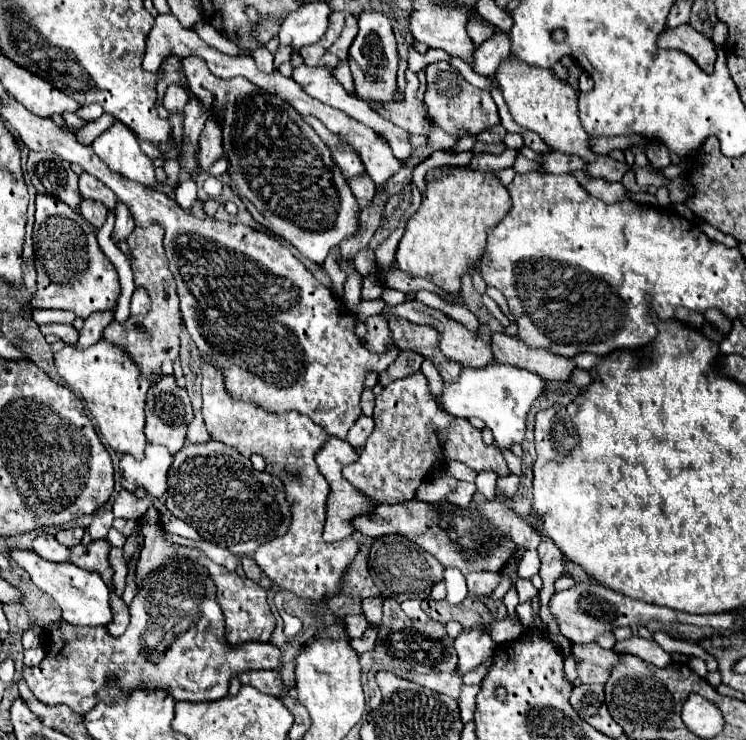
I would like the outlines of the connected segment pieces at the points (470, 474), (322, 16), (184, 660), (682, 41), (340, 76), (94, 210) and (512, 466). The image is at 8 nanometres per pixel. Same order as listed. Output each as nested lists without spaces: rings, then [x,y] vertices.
[[[458,461],[448,462],[445,465],[445,471],[460,481],[475,481],[477,477],[477,472]]]
[[[325,1],[305,3],[299,11],[287,15],[279,29],[279,43],[299,51],[305,45],[313,45],[325,31],[329,19],[329,5]]]
[[[173,563],[171,567],[163,567],[159,575],[151,575],[147,583],[143,583],[143,591],[133,599],[129,611],[131,623],[117,639],[111,637],[105,627],[73,627],[63,619],[43,625],[41,629],[47,635],[45,659],[35,667],[23,669],[23,677],[31,693],[45,705],[67,705],[79,715],[89,713],[99,703],[99,689],[111,681],[127,695],[131,689],[147,687],[147,691],[165,691],[175,701],[205,703],[223,699],[227,695],[229,681],[239,671],[283,667],[283,651],[273,643],[245,643],[237,649],[227,645],[223,639],[223,615],[215,603],[215,585],[193,563]]]
[[[683,25],[679,29],[665,29],[657,39],[659,49],[677,49],[687,53],[705,73],[713,71],[715,63],[715,45],[697,33],[691,25]]]
[[[347,59],[341,61],[341,63],[335,67],[333,75],[335,75],[335,79],[337,79],[349,93],[353,93],[353,79],[351,79],[351,73],[349,73],[349,61],[347,61]]]
[[[83,199],[81,201],[81,215],[95,227],[101,229],[101,225],[105,223],[107,217],[107,207],[99,201],[91,201],[91,199]]]
[[[501,449],[511,473],[520,476],[522,474],[522,459],[515,456],[511,450]]]

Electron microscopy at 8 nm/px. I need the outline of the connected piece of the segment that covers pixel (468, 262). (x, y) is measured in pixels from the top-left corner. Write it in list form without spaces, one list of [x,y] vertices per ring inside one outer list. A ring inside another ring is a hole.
[[[457,169],[457,171],[453,171],[453,177],[447,175],[447,177],[441,177],[433,183],[429,183],[427,191],[423,195],[423,203],[417,209],[417,213],[413,213],[409,217],[405,233],[397,247],[397,253],[395,253],[397,267],[407,275],[423,277],[423,279],[435,283],[449,299],[453,299],[453,303],[459,303],[461,301],[461,277],[477,265],[477,261],[481,259],[481,255],[485,251],[487,231],[503,219],[503,215],[509,211],[509,207],[511,207],[511,197],[509,197],[507,189],[489,173]]]

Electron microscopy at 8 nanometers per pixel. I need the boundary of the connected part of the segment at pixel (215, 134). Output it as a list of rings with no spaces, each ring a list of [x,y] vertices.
[[[207,119],[205,127],[199,135],[197,157],[199,157],[201,171],[209,171],[211,165],[223,157],[223,147],[221,147],[221,139],[219,139],[219,123],[215,123],[215,119]]]

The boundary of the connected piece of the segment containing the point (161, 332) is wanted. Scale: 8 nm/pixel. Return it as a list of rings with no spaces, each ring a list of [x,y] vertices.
[[[135,227],[135,231],[127,239],[131,253],[135,257],[133,261],[133,275],[135,275],[135,285],[145,287],[151,297],[151,313],[143,317],[129,317],[123,323],[111,321],[105,329],[101,339],[119,345],[131,361],[139,367],[141,375],[149,383],[157,383],[163,373],[161,365],[163,361],[175,361],[179,353],[179,323],[181,323],[181,311],[179,311],[179,299],[175,295],[175,281],[173,275],[167,267],[167,257],[163,249],[163,229],[161,227]]]

